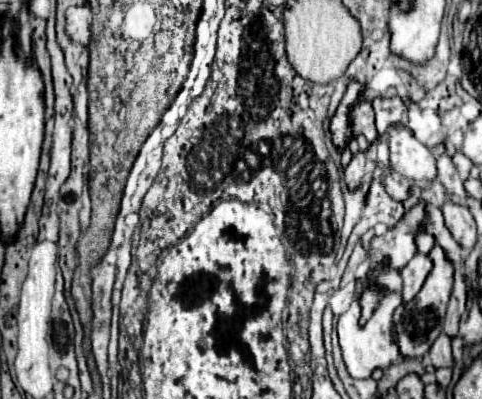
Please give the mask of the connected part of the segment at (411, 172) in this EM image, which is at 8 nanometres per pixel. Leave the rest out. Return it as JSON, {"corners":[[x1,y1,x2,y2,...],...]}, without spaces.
{"corners":[[393,127,389,135,389,151,391,151,391,167,413,181,433,181,435,171,435,155,425,147,409,129]]}

